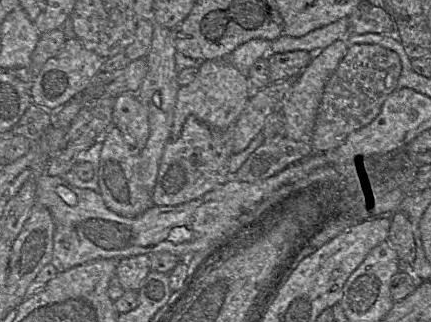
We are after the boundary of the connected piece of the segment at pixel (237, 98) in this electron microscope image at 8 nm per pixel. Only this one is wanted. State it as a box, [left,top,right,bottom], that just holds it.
[170,60,253,140]

